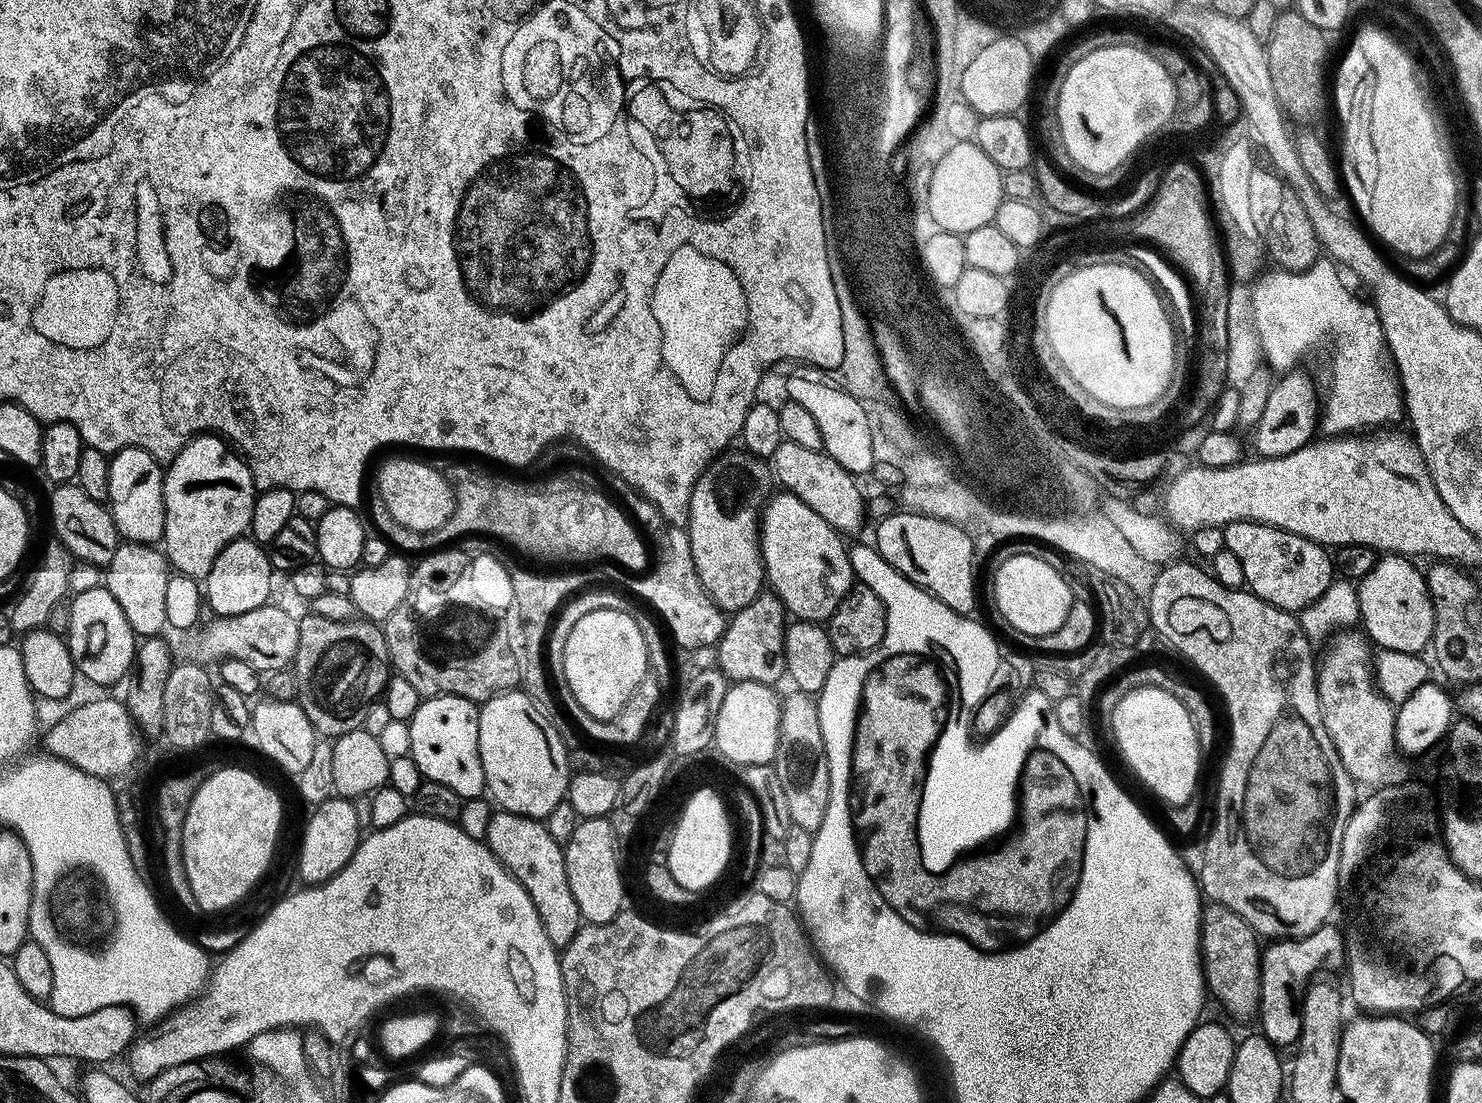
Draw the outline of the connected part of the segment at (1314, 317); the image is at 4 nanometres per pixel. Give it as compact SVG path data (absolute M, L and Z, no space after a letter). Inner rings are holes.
M1319 256L1306 270L1290 271L1272 268L1261 273L1251 285L1251 318L1258 336L1261 355L1265 363L1276 372L1293 369L1296 361L1303 358L1326 337L1334 338L1336 344L1330 368L1330 388L1322 402L1319 427L1327 437L1347 435L1353 432L1380 428L1396 424L1405 417L1403 389L1399 372L1392 361L1391 352L1385 342L1381 319L1375 303L1360 300L1352 294L1338 274L1337 263L1328 256Z

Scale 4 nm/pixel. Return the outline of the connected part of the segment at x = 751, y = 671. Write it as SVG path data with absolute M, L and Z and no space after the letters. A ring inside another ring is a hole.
M764 590L761 591L760 595L754 598L754 602L750 602L742 610L731 613L730 619L727 621L724 636L721 638L718 647L715 649L716 656L720 661L718 661L718 667L728 677L729 681L732 682L758 682L759 684L770 684L773 686L779 685L779 680L782 681L786 676L786 654L784 653L784 630L786 627L786 611L783 602L773 594L771 591Z

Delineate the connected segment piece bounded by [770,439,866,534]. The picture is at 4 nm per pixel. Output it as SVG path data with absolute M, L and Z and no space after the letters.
M784 439L774 450L770 461L771 471L780 479L779 487L792 492L806 502L819 517L826 519L832 528L842 534L858 531L866 521L866 500L857 486L857 479L824 451L814 451L797 442Z

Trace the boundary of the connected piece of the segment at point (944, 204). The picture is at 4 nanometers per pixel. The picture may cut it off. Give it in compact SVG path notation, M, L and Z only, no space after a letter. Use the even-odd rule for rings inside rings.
M971 140L959 141L937 164L929 180L929 210L942 232L967 234L996 219L996 211L1006 199L998 166Z

